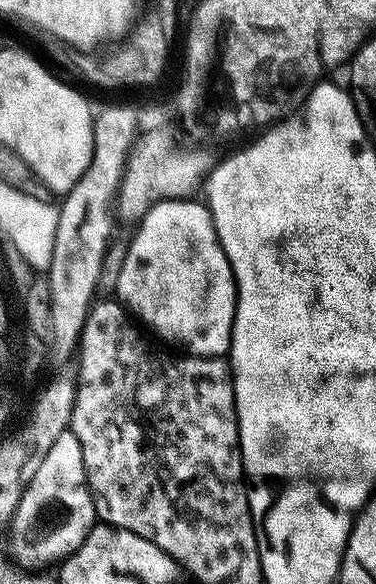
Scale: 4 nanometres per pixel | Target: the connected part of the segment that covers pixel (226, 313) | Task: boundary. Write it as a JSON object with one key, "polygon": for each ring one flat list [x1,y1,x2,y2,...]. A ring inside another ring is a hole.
{"polygon":[[196,199,159,201,152,206,152,245,127,246,115,296,158,336,181,345,184,348,181,350,198,357,224,357,232,347,232,324,236,318,236,276,232,274,232,265,224,260,223,252,216,251,220,249,220,240,216,238,216,229,212,225,212,212,203,200,192,200]]}

